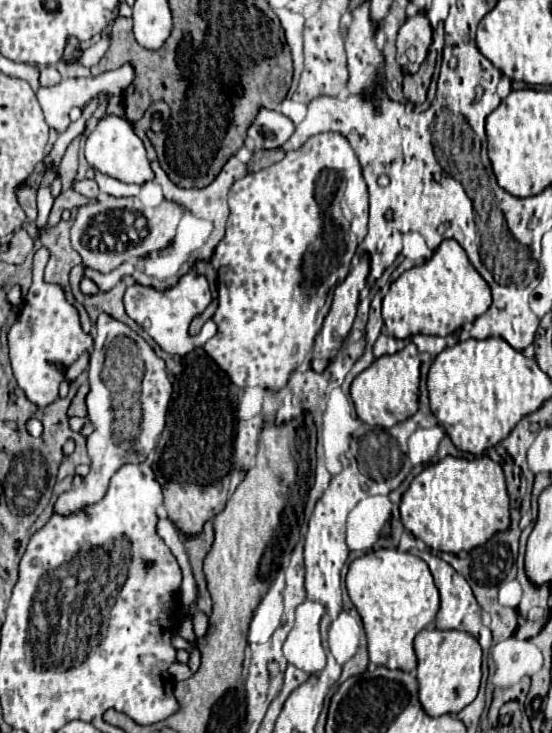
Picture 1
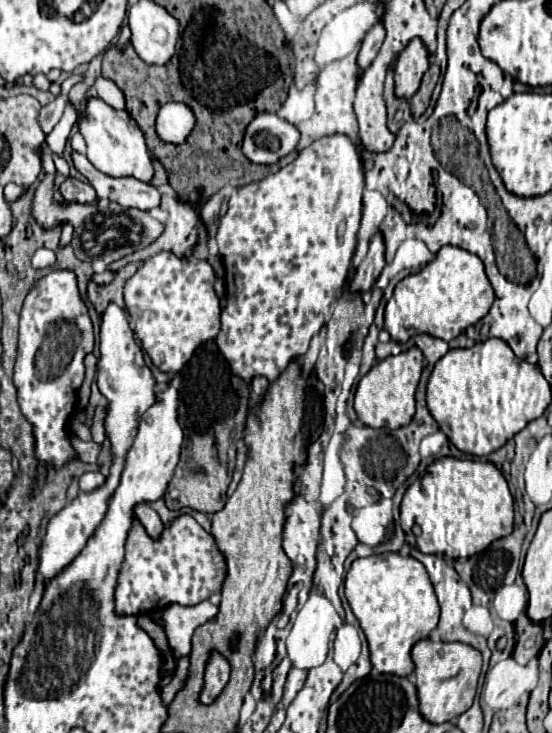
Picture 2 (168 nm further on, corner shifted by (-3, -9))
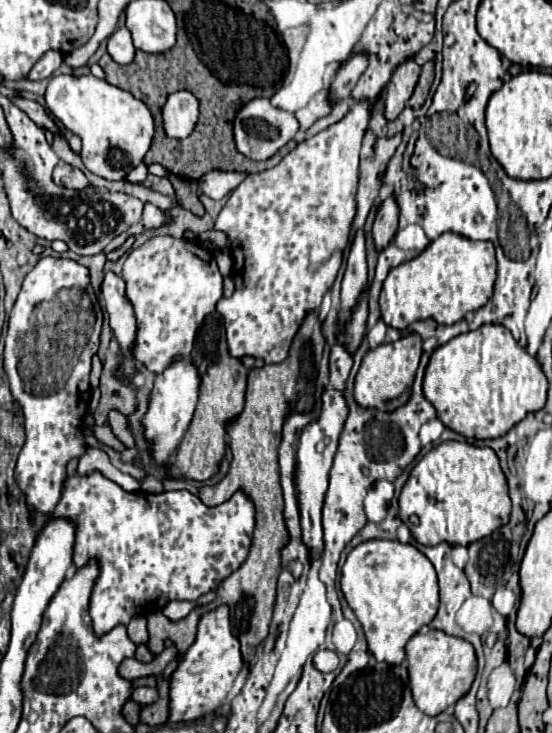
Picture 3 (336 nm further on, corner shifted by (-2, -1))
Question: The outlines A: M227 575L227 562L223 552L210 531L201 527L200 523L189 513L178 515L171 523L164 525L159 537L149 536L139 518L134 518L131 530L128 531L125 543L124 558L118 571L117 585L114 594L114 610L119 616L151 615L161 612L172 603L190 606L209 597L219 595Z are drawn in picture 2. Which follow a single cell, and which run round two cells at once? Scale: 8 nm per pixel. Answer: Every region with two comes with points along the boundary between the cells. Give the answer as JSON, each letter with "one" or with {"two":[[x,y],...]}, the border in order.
{"A":"one"}

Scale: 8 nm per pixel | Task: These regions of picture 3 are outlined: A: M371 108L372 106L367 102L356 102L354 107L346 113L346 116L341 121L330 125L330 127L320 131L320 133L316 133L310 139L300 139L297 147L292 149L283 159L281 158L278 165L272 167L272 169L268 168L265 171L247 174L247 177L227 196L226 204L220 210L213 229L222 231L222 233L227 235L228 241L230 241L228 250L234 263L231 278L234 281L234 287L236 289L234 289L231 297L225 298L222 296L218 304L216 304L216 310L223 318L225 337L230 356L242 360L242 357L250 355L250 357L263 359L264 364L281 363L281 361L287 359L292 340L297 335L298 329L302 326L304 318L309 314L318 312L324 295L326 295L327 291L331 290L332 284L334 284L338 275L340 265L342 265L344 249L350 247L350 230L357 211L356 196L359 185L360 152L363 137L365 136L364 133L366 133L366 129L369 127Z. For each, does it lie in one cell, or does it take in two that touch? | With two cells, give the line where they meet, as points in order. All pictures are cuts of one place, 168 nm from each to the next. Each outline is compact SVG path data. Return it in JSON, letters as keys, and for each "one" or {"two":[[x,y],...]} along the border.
{"A":"one"}

